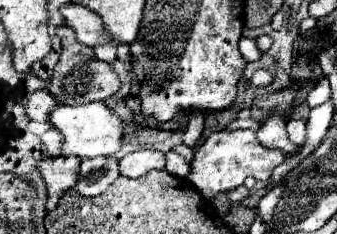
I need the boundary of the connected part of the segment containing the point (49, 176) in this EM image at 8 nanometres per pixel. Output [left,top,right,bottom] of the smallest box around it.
[37,155,81,211]

